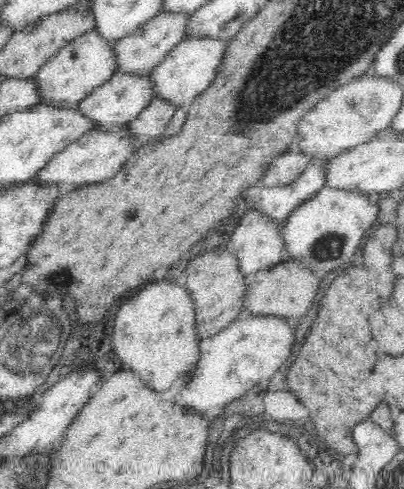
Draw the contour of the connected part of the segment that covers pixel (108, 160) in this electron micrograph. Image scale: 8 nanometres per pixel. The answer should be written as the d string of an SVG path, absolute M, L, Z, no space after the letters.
M99 130L86 131L81 134L74 142L64 147L64 150L54 155L50 162L46 163L34 176L33 182L40 186L55 186L56 188L81 188L90 184L102 184L115 177L127 158L138 147L137 142L129 138L129 134L122 130L116 132L103 133Z

